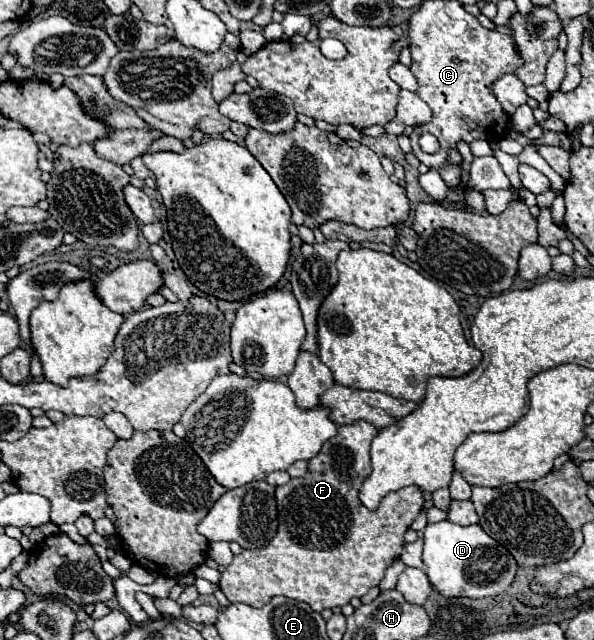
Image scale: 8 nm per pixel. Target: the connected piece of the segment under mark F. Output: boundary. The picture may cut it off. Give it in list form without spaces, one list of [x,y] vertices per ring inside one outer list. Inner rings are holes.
[[[368,422],[340,426],[338,434],[330,438],[318,456],[310,460],[308,474],[304,478],[292,478],[286,486],[276,488],[280,520],[276,536],[260,550],[242,550],[222,572],[218,586],[230,602],[244,602],[248,606],[260,608],[274,596],[286,596],[306,602],[314,612],[322,612],[324,608],[344,606],[354,596],[362,598],[370,588],[380,584],[384,570],[400,556],[404,546],[404,532],[422,510],[424,498],[416,486],[410,486],[394,494],[386,494],[376,510],[366,510],[366,506],[358,502],[358,486],[370,472],[370,442],[376,434],[378,430]]]

